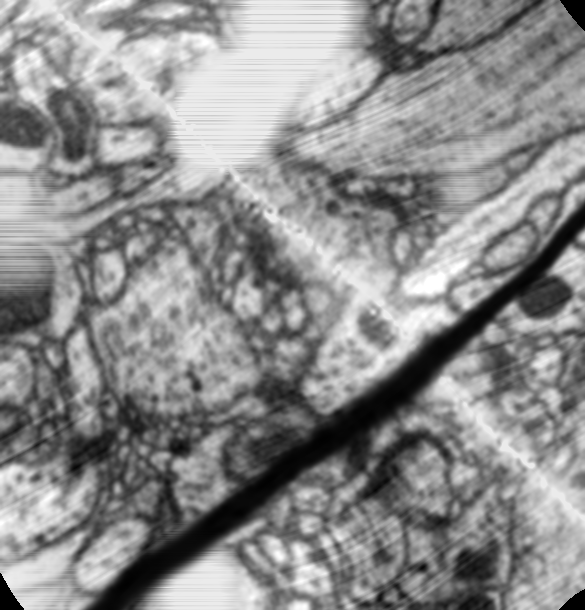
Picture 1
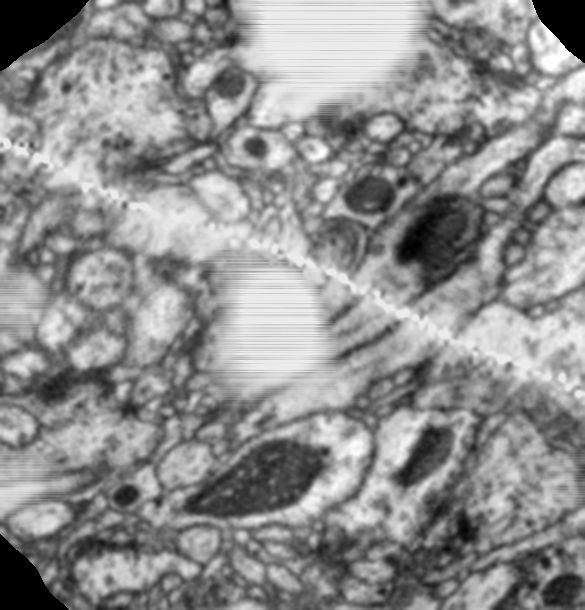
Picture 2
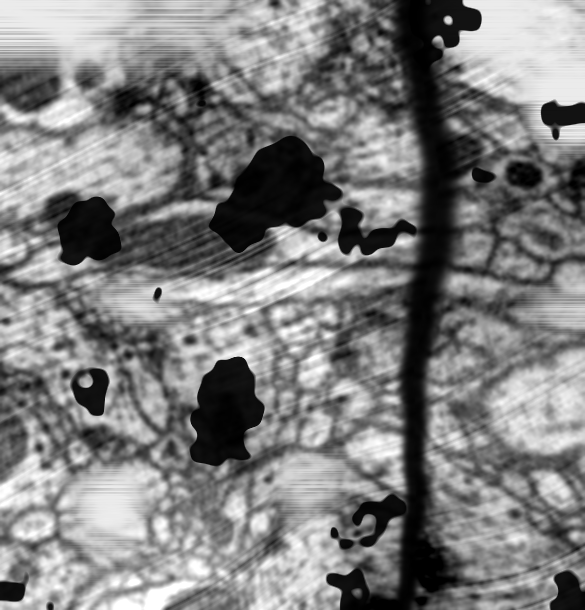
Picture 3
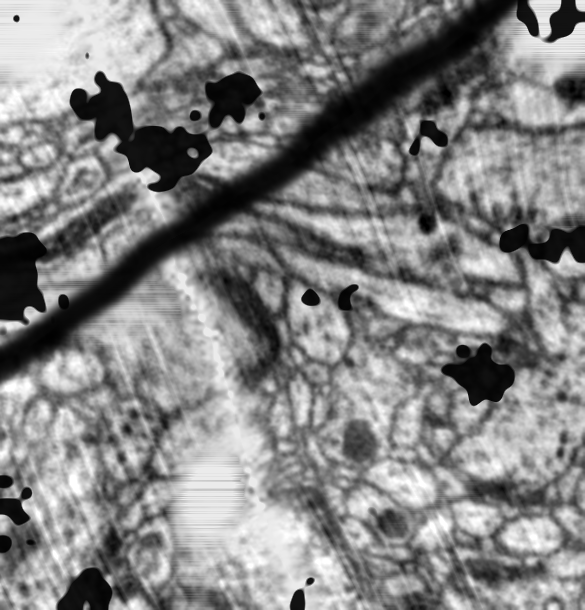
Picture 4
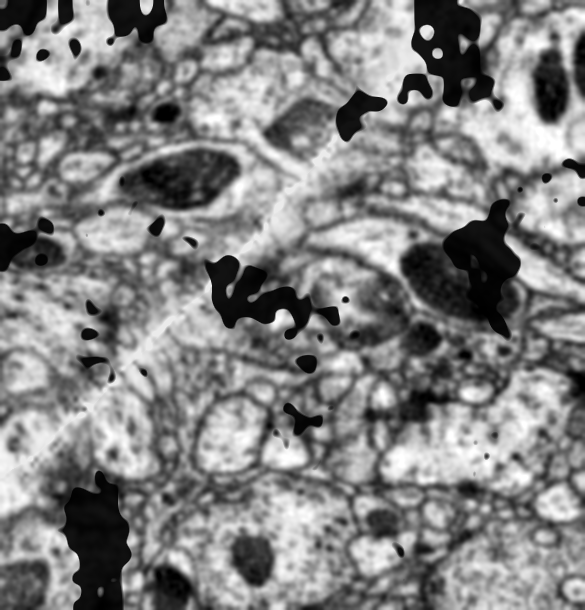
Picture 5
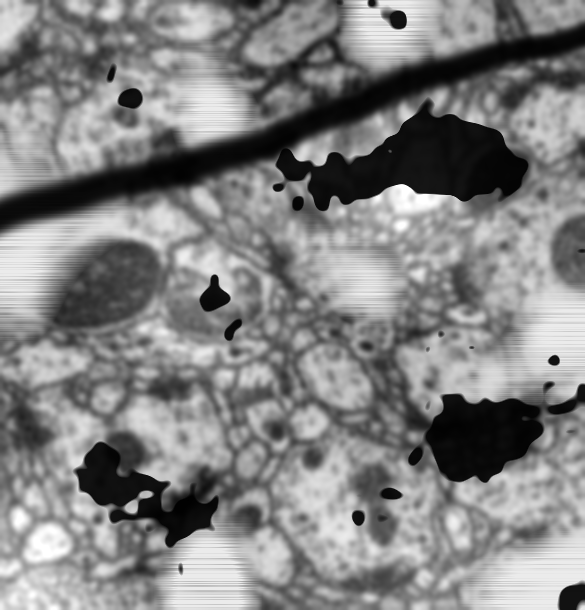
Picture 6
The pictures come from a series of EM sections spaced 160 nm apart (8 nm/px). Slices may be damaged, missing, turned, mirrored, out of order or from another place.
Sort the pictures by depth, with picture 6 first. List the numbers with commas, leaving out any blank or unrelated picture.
6, 5, 2, 4, 3, 1

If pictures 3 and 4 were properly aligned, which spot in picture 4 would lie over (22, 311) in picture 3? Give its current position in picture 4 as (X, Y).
(574, 348)

